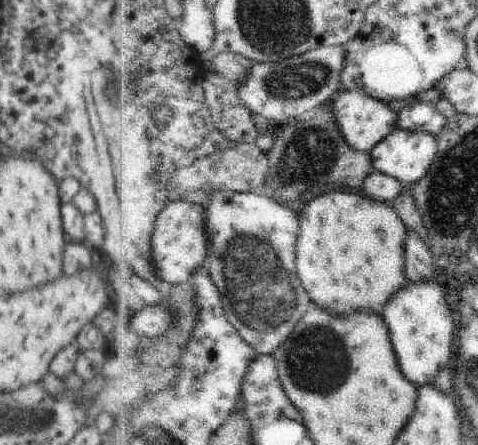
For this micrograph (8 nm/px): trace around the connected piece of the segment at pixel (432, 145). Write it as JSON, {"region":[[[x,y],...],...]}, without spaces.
{"region":[[[395,130],[381,145],[373,150],[372,156],[375,160],[375,170],[385,172],[389,176],[399,178],[405,185],[415,185],[431,172],[431,166],[439,154],[439,137],[429,132]]]}

